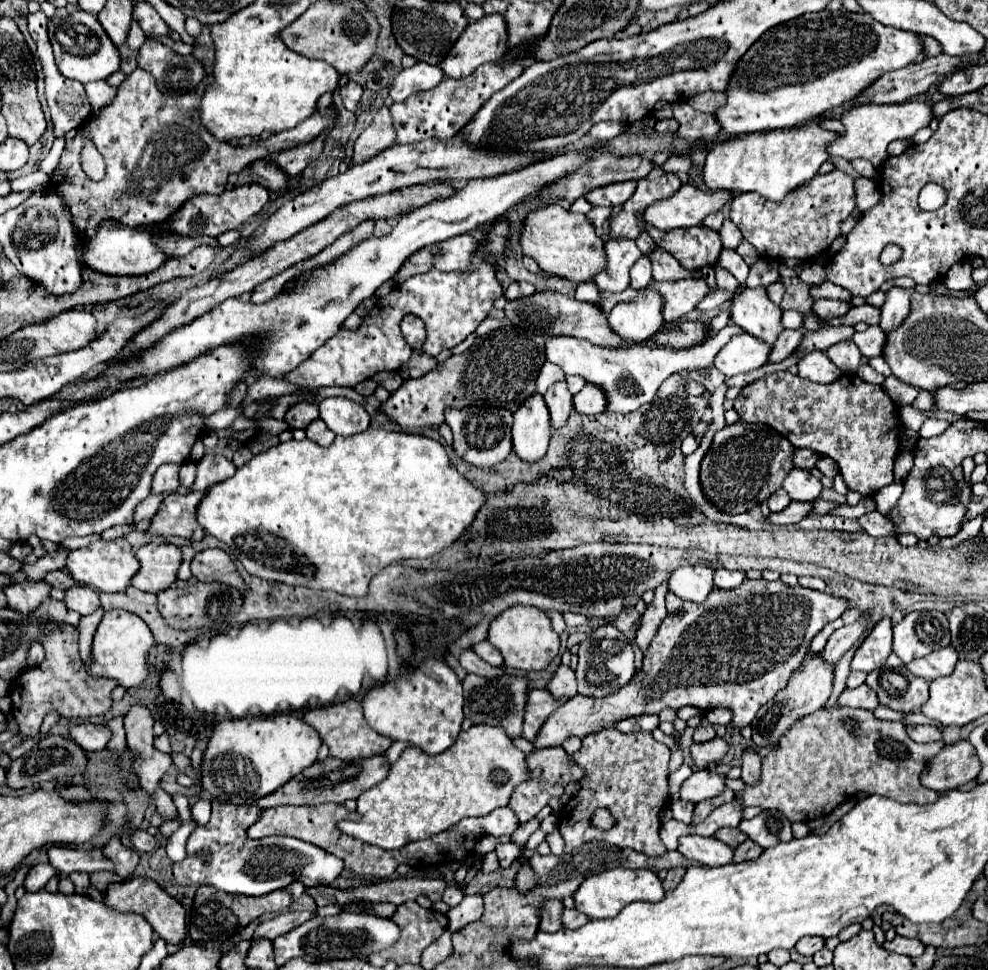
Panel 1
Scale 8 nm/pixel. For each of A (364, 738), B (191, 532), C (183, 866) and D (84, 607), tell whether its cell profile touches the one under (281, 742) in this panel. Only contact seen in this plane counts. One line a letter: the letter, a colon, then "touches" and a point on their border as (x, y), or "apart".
A: touches (313, 728)
B: apart
C: touches (233, 802)
D: apart

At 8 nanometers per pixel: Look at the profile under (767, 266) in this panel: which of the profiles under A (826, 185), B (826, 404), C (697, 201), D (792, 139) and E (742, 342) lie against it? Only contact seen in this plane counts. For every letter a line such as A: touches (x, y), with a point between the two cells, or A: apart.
A: touches (771, 258)
B: apart
C: apart
D: apart
E: apart

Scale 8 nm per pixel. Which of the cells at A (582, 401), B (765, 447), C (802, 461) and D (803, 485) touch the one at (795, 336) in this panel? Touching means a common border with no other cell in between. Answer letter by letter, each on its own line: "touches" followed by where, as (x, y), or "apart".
A: apart
B: apart
C: apart
D: apart

